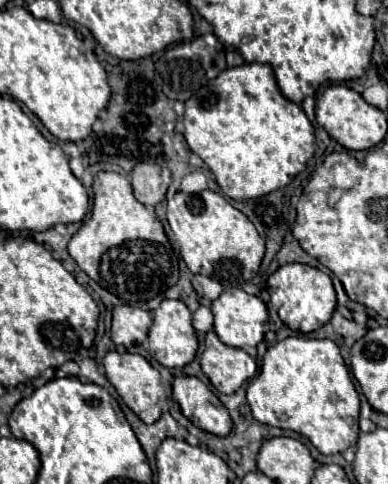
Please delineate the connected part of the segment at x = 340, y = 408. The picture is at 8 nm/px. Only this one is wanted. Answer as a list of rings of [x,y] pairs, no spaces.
[[[291,336],[269,346],[261,374],[247,388],[253,418],[307,436],[321,454],[345,452],[359,436],[359,394],[341,358],[339,346],[329,340]]]

